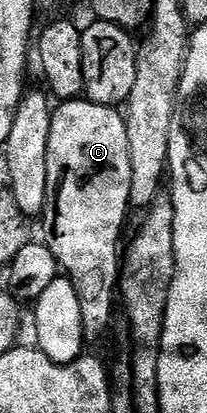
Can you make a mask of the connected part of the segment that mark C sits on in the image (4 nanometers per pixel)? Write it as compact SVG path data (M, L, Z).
M86 97L60 102L51 117L47 160L47 204L41 216L41 239L59 262L62 274L71 282L73 289L77 289L84 340L99 339L110 329L115 307L117 311L117 288L121 274L119 238L123 235L123 222L131 207L133 164L129 161L126 118L116 108L97 105Z

